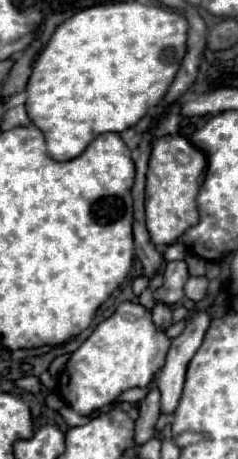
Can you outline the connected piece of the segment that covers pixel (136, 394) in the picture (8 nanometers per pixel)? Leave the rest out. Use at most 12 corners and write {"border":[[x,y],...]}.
{"border":[[135,387],[121,394],[114,403],[136,404],[148,389]]}

